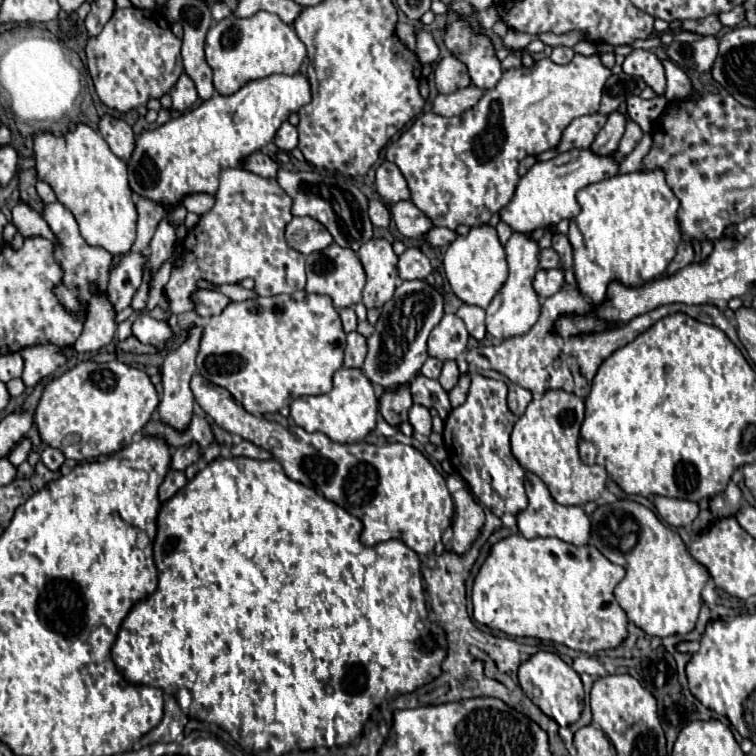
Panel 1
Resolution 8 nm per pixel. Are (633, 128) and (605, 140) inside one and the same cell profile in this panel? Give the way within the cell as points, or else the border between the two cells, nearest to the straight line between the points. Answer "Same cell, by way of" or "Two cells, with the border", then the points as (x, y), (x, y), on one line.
Two cells, with the border (613, 155), (613, 152), (617, 151), (621, 138), (625, 133), (627, 119)

